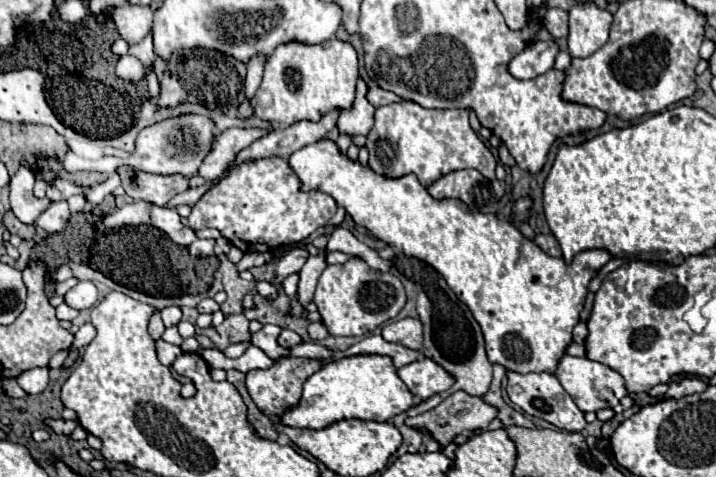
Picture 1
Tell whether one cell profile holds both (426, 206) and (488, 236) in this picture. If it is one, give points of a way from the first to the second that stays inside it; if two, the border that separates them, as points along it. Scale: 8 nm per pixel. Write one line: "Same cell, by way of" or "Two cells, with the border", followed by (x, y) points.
Same cell, by way of (459, 212)

